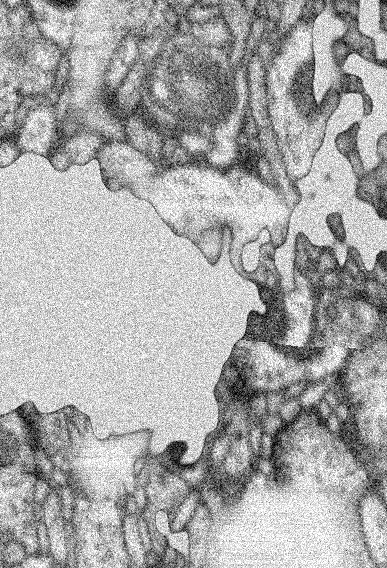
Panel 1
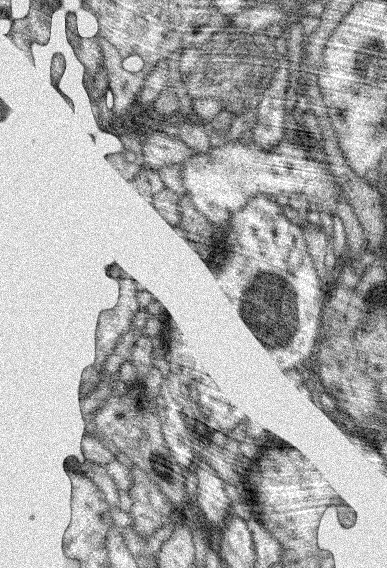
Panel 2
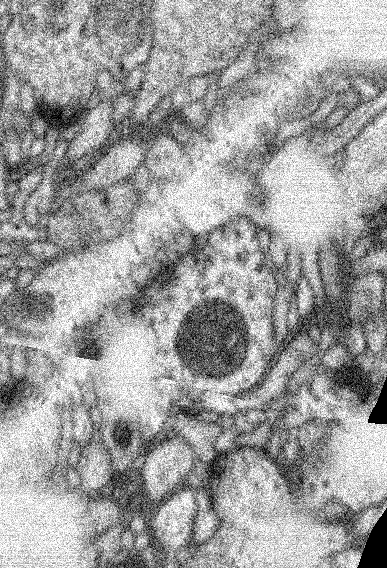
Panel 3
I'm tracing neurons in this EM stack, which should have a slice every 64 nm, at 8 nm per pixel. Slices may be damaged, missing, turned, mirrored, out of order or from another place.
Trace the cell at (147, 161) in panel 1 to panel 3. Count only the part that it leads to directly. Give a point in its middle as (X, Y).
(164, 154)

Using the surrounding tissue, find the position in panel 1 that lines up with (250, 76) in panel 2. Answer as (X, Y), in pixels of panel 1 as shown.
(206, 95)

